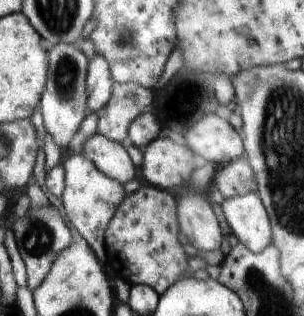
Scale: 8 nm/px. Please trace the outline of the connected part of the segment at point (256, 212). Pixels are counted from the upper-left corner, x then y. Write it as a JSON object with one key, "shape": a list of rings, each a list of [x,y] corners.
{"shape":[[[258,193],[227,197],[220,205],[239,243],[255,254],[273,244],[273,224]]]}

